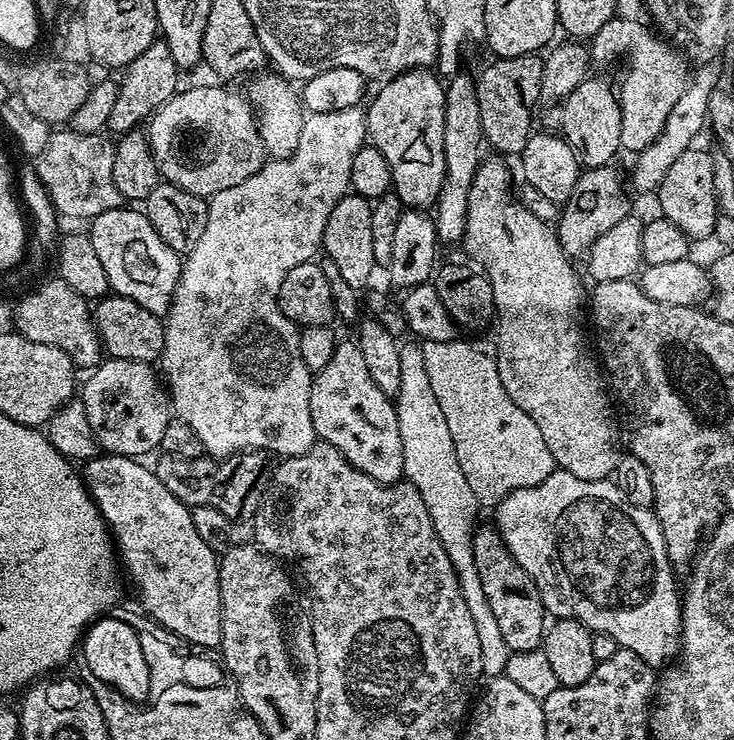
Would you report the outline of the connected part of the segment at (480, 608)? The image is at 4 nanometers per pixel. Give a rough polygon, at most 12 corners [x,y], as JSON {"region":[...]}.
{"region":[[403,345],[394,403],[404,476],[422,494],[478,630],[484,676],[510,653],[474,566],[482,511],[434,398]]}

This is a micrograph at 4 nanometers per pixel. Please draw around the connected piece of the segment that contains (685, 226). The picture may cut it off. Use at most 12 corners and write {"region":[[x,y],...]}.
{"region":[[691,146],[658,189],[692,242],[715,233],[714,156]]}

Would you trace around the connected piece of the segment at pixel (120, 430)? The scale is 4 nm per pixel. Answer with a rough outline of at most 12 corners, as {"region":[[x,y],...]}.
{"region":[[105,359],[82,384],[96,443],[144,458],[170,396],[146,362]]}

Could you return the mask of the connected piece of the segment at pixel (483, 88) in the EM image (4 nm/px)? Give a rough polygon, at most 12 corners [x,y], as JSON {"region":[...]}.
{"region":[[499,58],[475,77],[489,149],[519,157],[534,135],[543,59]]}

